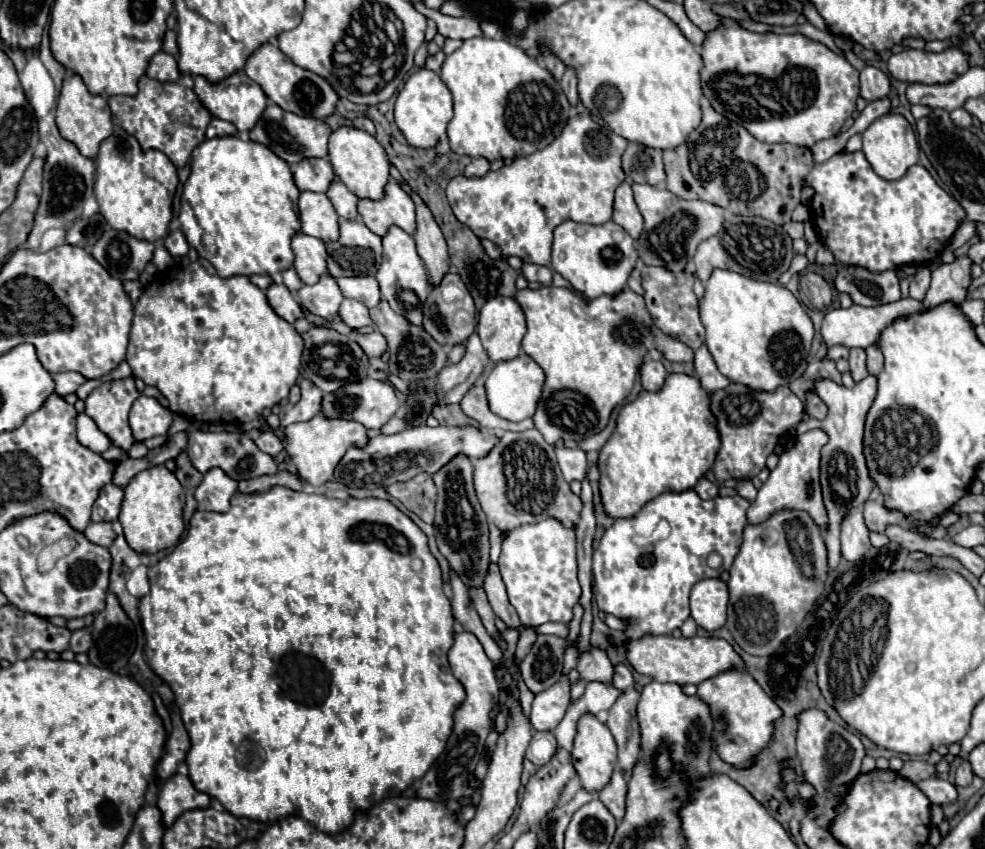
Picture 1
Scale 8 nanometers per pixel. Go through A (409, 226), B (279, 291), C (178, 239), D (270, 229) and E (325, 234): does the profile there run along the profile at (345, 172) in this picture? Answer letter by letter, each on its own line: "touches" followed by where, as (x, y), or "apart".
A: touches (381, 197)
B: apart
C: apart
D: apart
E: apart

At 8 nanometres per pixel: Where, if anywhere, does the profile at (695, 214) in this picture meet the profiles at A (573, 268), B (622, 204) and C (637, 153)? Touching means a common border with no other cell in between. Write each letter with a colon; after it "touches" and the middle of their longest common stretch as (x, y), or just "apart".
A: touches (637, 251)
B: touches (638, 209)
C: touches (647, 183)

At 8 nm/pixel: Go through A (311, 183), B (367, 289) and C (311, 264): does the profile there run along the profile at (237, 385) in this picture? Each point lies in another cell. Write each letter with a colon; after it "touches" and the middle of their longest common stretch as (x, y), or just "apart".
A: apart
B: apart
C: apart

